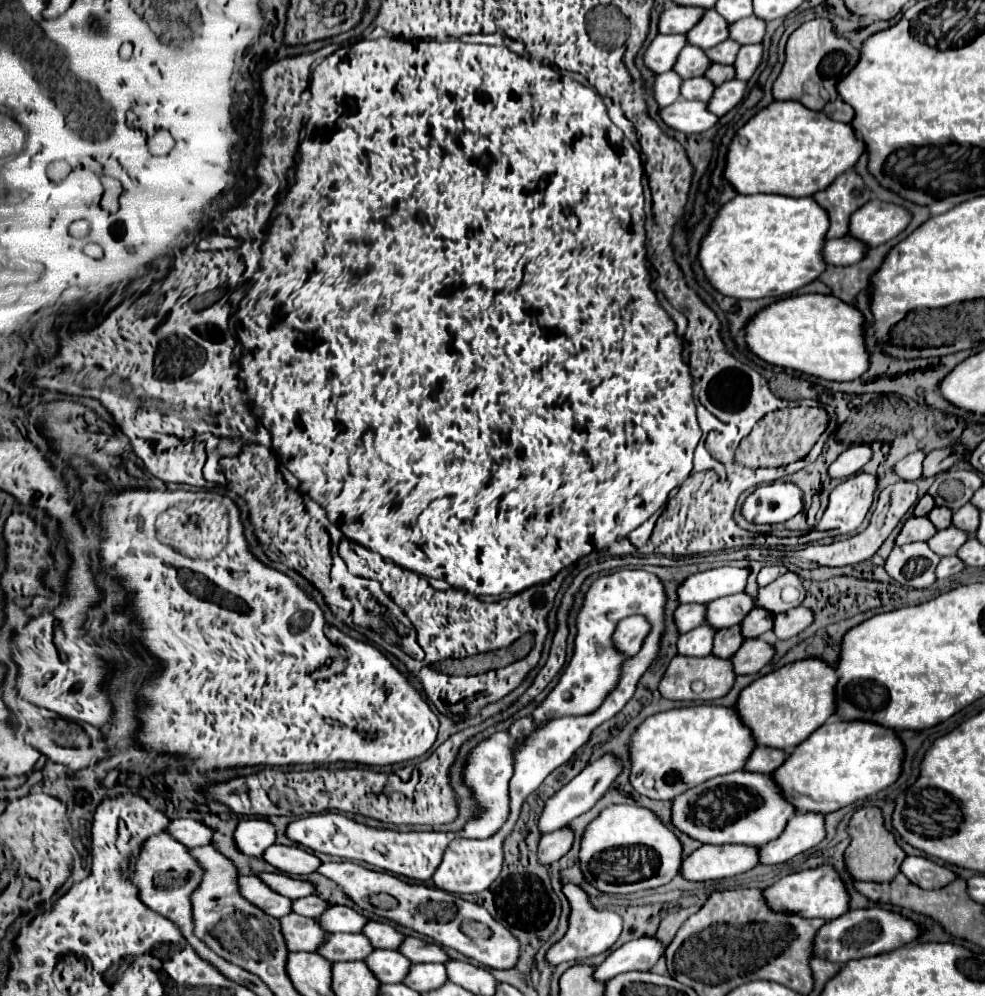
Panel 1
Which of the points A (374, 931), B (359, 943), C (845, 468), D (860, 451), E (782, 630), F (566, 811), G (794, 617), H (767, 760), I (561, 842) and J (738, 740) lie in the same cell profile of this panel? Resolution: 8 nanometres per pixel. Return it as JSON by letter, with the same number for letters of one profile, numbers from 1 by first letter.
{"A":1,"B":2,"C":3,"D":3,"E":4,"F":5,"G":4,"H":6,"I":7,"J":8}

